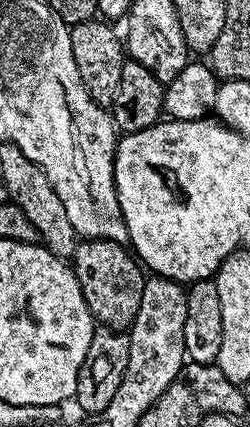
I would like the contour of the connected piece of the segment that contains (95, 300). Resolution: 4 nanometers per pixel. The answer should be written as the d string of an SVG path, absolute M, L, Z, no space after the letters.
M86 239L78 242L71 266L79 281L79 289L83 289L83 301L87 301L87 309L100 326L110 327L112 331L125 331L133 326L135 313L139 313L139 301L143 301L143 285L147 275L134 252L126 244L106 239Z

